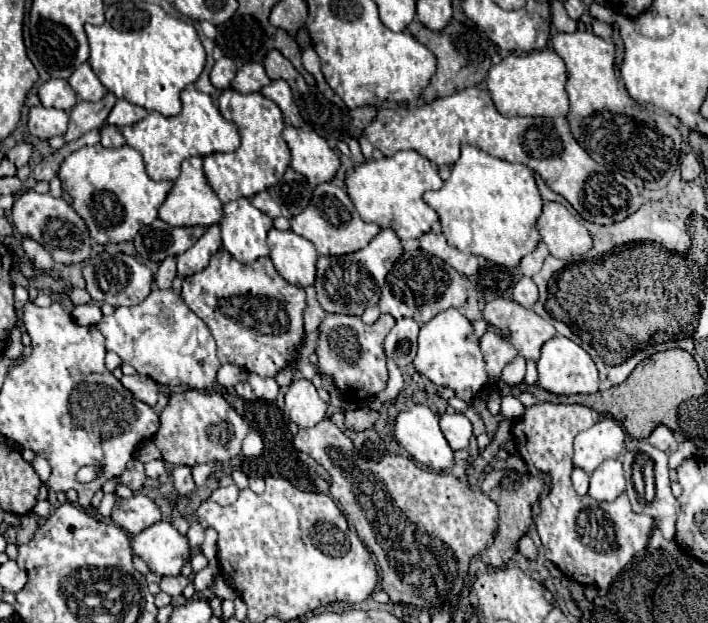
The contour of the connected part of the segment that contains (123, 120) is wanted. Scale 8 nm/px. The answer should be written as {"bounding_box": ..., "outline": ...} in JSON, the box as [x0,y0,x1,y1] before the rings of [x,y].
{"bounding_box":[107,100,147,128],"outline":[[[119,100],[119,102],[113,106],[113,110],[111,110],[109,118],[107,118],[107,124],[121,128],[121,126],[129,126],[129,124],[139,122],[139,120],[143,120],[145,116],[147,116],[147,110],[145,110],[145,108],[135,106],[135,104],[127,102],[127,100]]]}

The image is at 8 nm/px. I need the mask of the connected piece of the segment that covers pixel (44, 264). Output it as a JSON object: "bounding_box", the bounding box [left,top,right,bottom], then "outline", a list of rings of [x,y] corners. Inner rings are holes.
{"bounding_box":[21,238,55,272],"outline":[[[21,238],[21,246],[23,246],[27,258],[33,262],[35,268],[47,272],[47,270],[51,270],[51,268],[55,266],[55,262],[53,262],[53,258],[49,256],[49,252],[47,252],[41,244],[33,242],[33,238]]]}

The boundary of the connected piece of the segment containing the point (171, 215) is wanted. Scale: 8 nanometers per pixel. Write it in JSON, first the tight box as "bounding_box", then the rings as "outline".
{"bounding_box":[159,156,223,228],"outline":[[[193,156],[183,162],[181,176],[173,182],[167,200],[159,208],[159,218],[171,226],[203,226],[203,228],[219,224],[223,220],[223,204],[205,178],[201,156]]]}

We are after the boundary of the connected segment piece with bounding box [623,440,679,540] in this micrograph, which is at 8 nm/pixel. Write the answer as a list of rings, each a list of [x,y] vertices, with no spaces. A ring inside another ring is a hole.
[[[641,440],[639,442],[639,450],[637,452],[627,452],[623,456],[623,470],[625,470],[625,478],[627,478],[627,494],[633,506],[633,512],[637,514],[647,514],[655,520],[655,526],[663,532],[663,536],[667,540],[675,538],[675,520],[679,514],[679,506],[675,496],[671,494],[671,480],[669,480],[669,456],[661,450],[657,450],[655,446],[649,446],[649,442]],[[637,452],[645,452],[651,456],[653,464],[655,464],[655,498],[651,504],[641,504],[633,484],[631,484],[631,466],[635,460]]]

